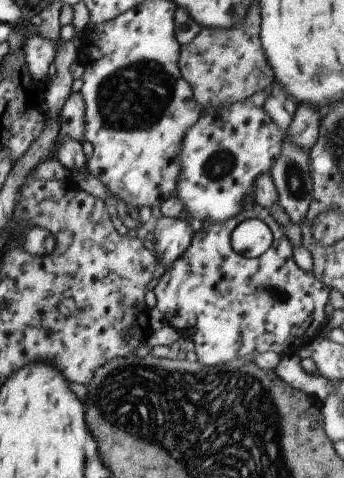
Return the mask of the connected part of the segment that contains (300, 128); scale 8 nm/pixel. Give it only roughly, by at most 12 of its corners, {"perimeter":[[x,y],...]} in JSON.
{"perimeter":[[299,104],[288,138],[310,152],[318,138],[320,114]]}

